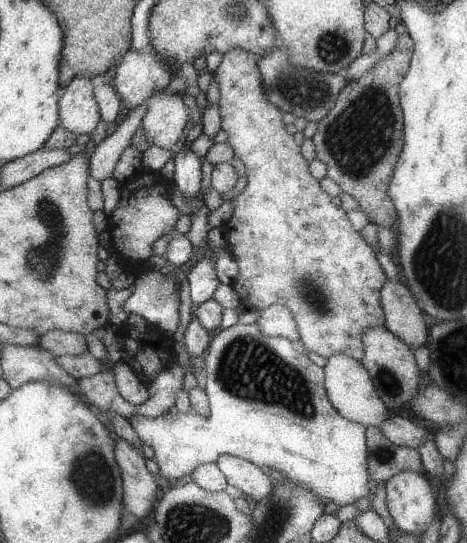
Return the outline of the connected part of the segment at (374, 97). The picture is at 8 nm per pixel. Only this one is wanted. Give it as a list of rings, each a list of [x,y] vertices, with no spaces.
[[[406,32],[402,36],[397,36],[396,46],[388,56],[382,58],[382,62],[372,66],[372,70],[368,70],[354,82],[345,83],[337,94],[334,106],[317,122],[317,129],[311,137],[315,158],[326,167],[326,178],[330,178],[340,188],[340,193],[348,194],[356,200],[370,223],[386,228],[390,228],[397,218],[396,209],[392,206],[392,200],[386,190],[398,152],[402,148],[403,116],[398,98],[398,84],[402,76],[408,72],[413,50],[414,42]]]

